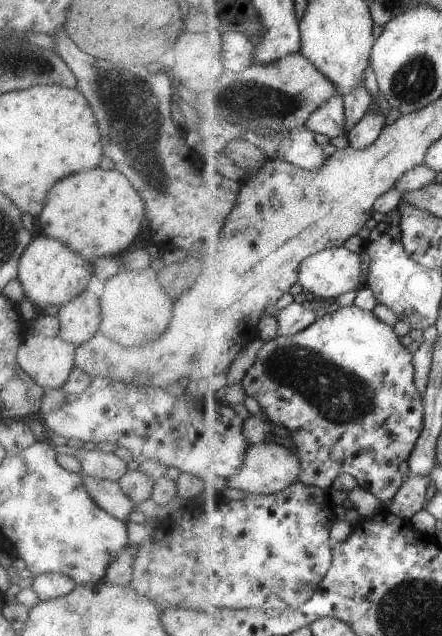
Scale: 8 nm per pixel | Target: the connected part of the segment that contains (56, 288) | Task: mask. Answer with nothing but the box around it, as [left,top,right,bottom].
[16,236,91,313]

